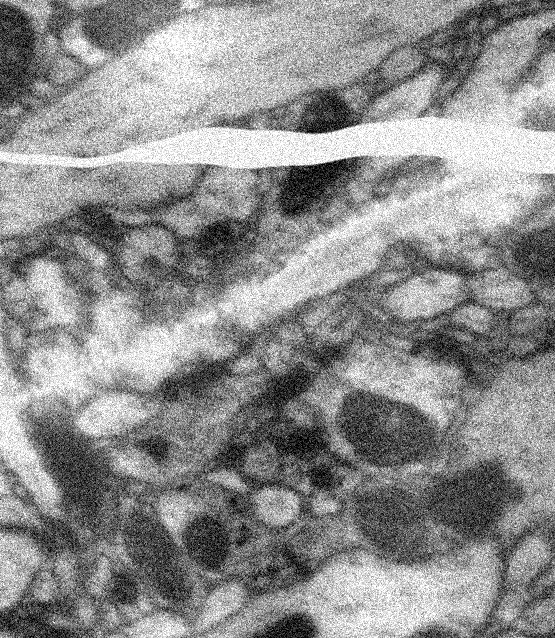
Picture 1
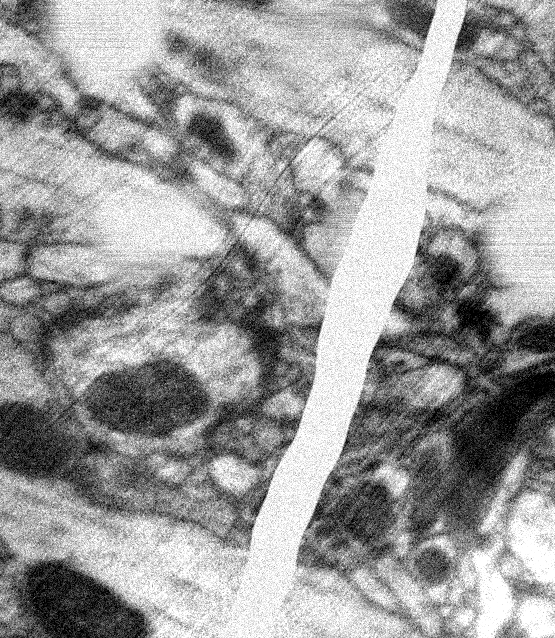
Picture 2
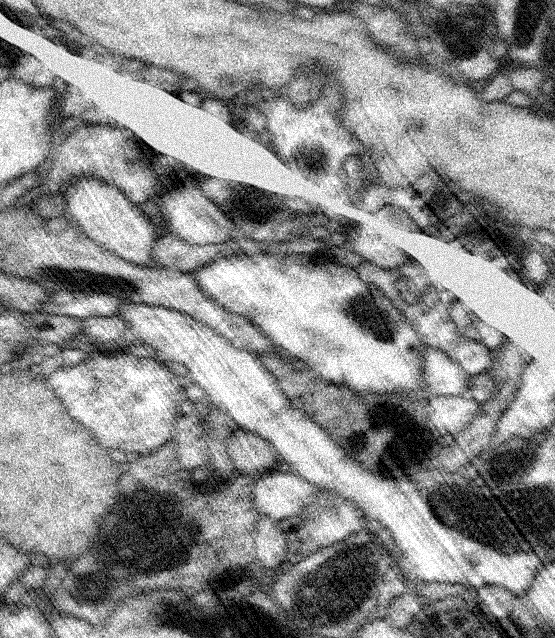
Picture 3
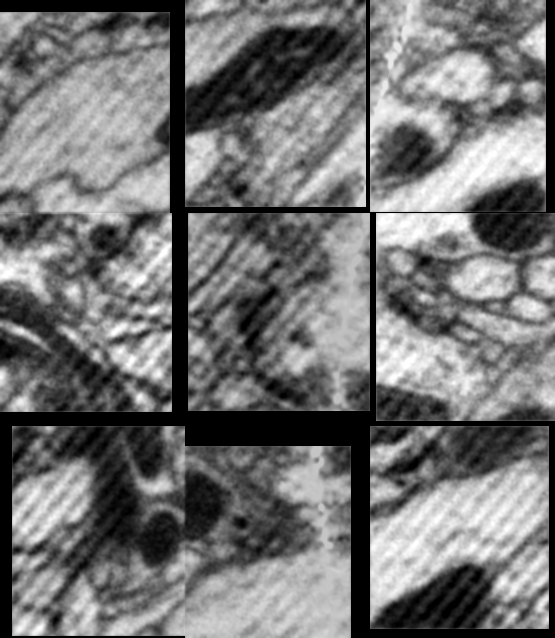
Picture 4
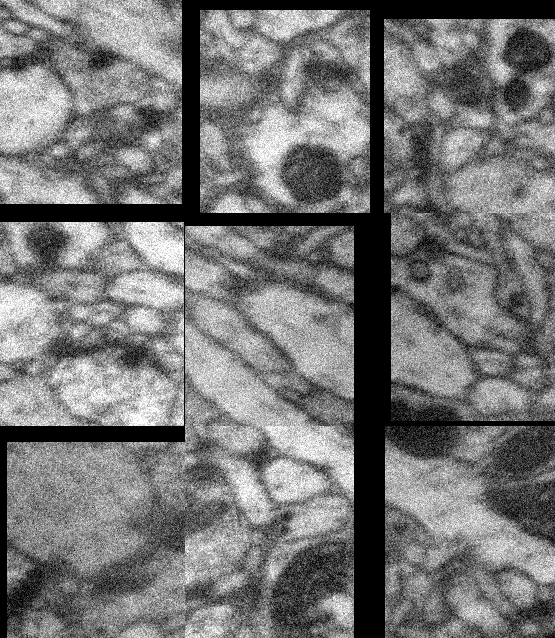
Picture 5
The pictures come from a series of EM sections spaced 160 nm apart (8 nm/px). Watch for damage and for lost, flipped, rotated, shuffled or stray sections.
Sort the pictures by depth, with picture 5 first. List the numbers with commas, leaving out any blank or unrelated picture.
5, 3, 1, 2, 4

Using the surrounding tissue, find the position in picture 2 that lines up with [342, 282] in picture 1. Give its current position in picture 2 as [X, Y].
[192, 265]

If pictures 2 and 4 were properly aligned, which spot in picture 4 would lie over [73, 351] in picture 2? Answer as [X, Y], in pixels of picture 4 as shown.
[455, 368]

